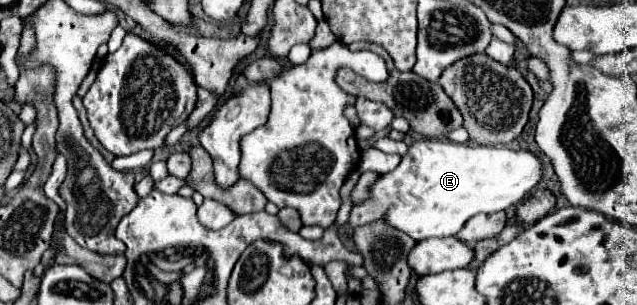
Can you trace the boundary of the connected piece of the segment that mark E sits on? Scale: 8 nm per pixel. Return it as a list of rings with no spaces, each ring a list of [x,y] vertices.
[[[422,139],[422,141],[416,141],[416,143],[412,143],[412,145],[408,147],[408,153],[402,157],[400,165],[398,165],[394,171],[390,171],[388,175],[378,177],[378,181],[372,185],[372,197],[370,197],[368,201],[364,201],[362,205],[356,205],[356,207],[352,209],[348,223],[350,223],[350,227],[354,229],[354,227],[360,227],[360,225],[370,223],[370,221],[374,221],[374,219],[386,219],[386,223],[388,223],[390,227],[396,227],[396,229],[404,231],[404,233],[410,235],[414,241],[424,241],[424,239],[430,239],[430,237],[452,237],[452,235],[456,235],[456,233],[464,227],[464,223],[466,223],[470,217],[474,217],[476,213],[502,211],[502,209],[508,209],[510,205],[522,201],[522,199],[540,183],[540,179],[542,179],[542,163],[540,163],[540,159],[538,159],[534,153],[530,153],[530,151],[524,151],[524,149],[514,151],[514,149],[508,149],[508,147],[482,147],[482,145],[476,145],[476,147],[474,147],[474,145],[466,145],[466,143],[464,143],[464,145],[458,145],[458,143],[442,141],[442,139]]]

